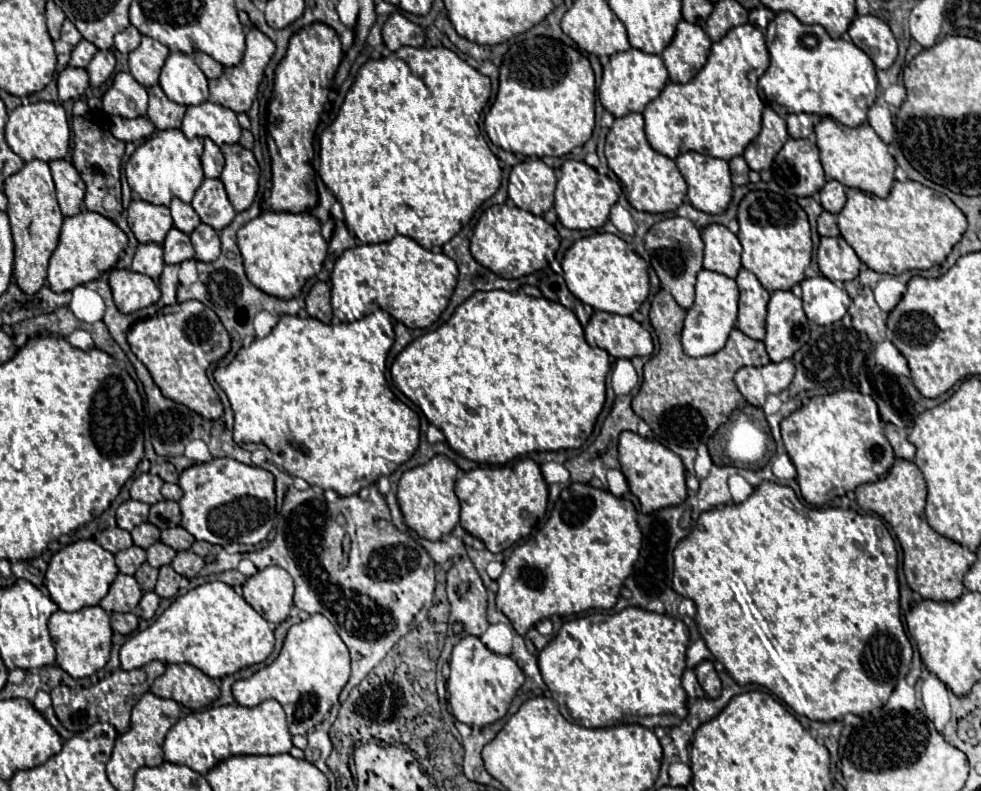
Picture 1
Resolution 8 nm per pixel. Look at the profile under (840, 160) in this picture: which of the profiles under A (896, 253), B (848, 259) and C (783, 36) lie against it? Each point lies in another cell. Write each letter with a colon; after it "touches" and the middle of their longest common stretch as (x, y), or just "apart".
A: touches (871, 193)
B: apart
C: touches (841, 122)

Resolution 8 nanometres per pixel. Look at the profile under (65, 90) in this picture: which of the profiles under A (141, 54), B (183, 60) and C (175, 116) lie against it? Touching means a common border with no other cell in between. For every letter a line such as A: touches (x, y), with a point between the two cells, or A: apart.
A: apart
B: apart
C: apart

